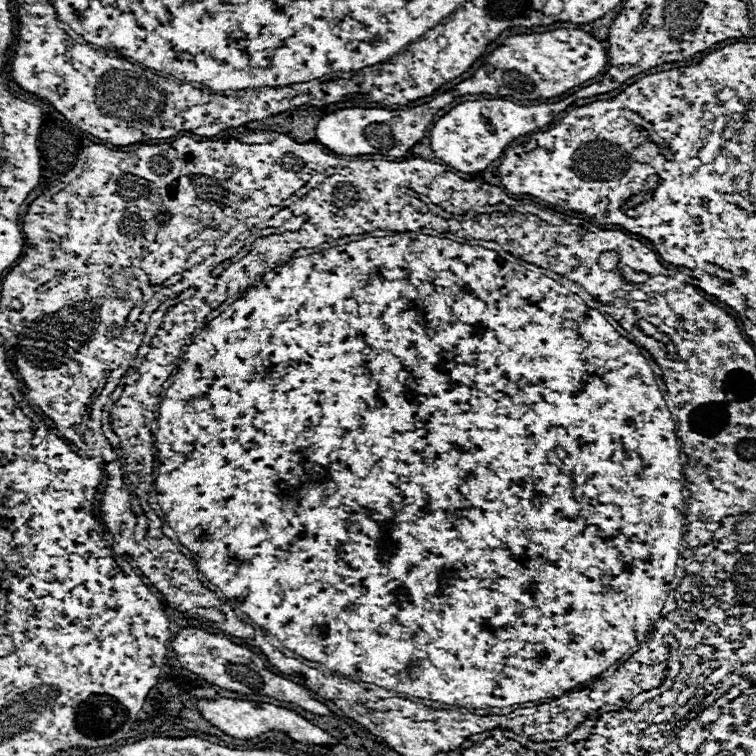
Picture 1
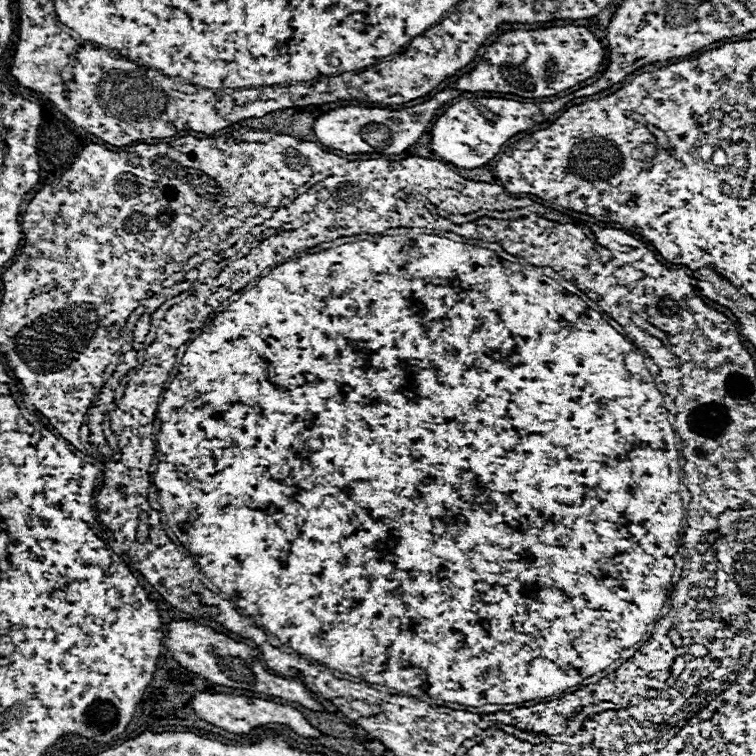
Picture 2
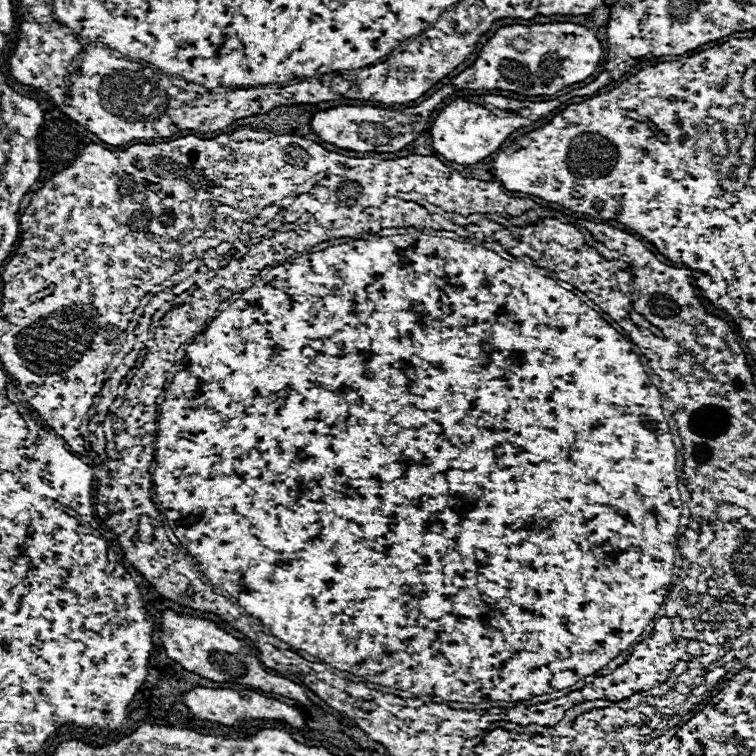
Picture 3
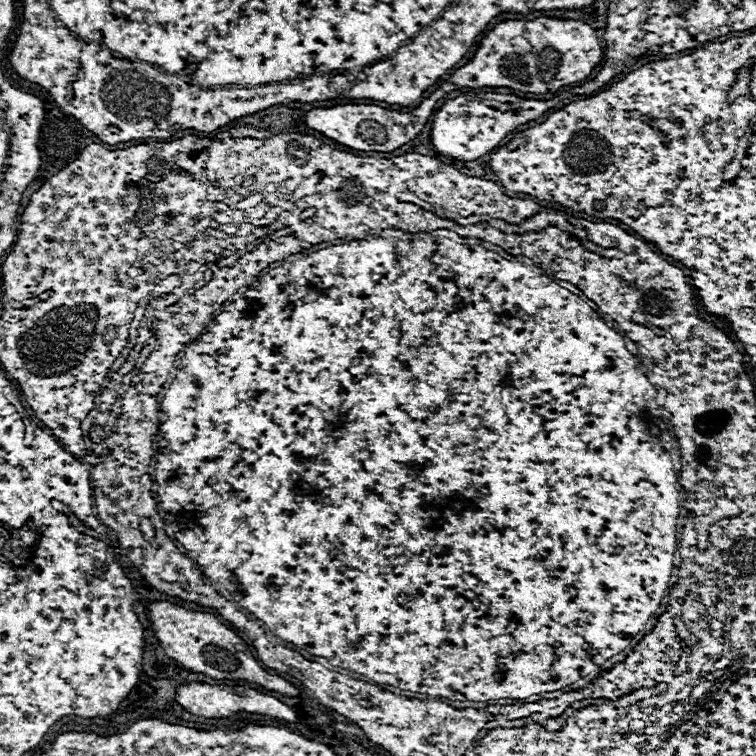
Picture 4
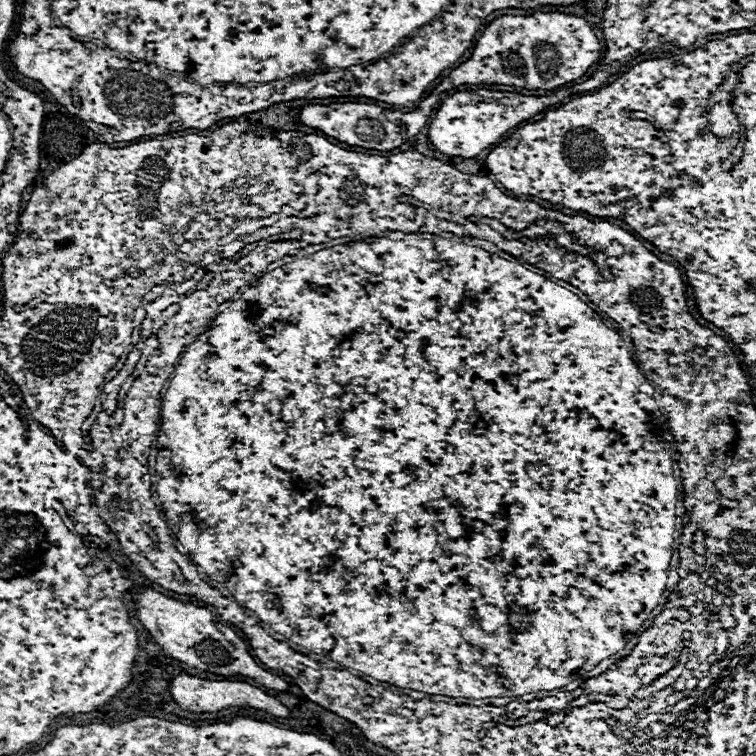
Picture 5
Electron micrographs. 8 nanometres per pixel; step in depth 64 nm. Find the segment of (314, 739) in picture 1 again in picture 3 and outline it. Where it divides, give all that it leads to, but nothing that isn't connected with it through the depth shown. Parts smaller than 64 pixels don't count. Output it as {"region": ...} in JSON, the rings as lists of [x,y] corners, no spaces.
{"region":[[[194,688],[194,690],[184,694],[184,702],[190,708],[190,712],[196,714],[198,718],[212,720],[212,722],[218,722],[218,724],[224,724],[224,726],[242,726],[248,720],[262,720],[262,718],[270,720],[272,718],[272,720],[286,720],[294,728],[306,728],[306,722],[296,708],[292,708],[284,702],[278,702],[274,698],[264,698],[264,696],[260,696],[252,690],[234,692],[234,690],[224,690],[224,688],[218,688],[218,690]]]}

